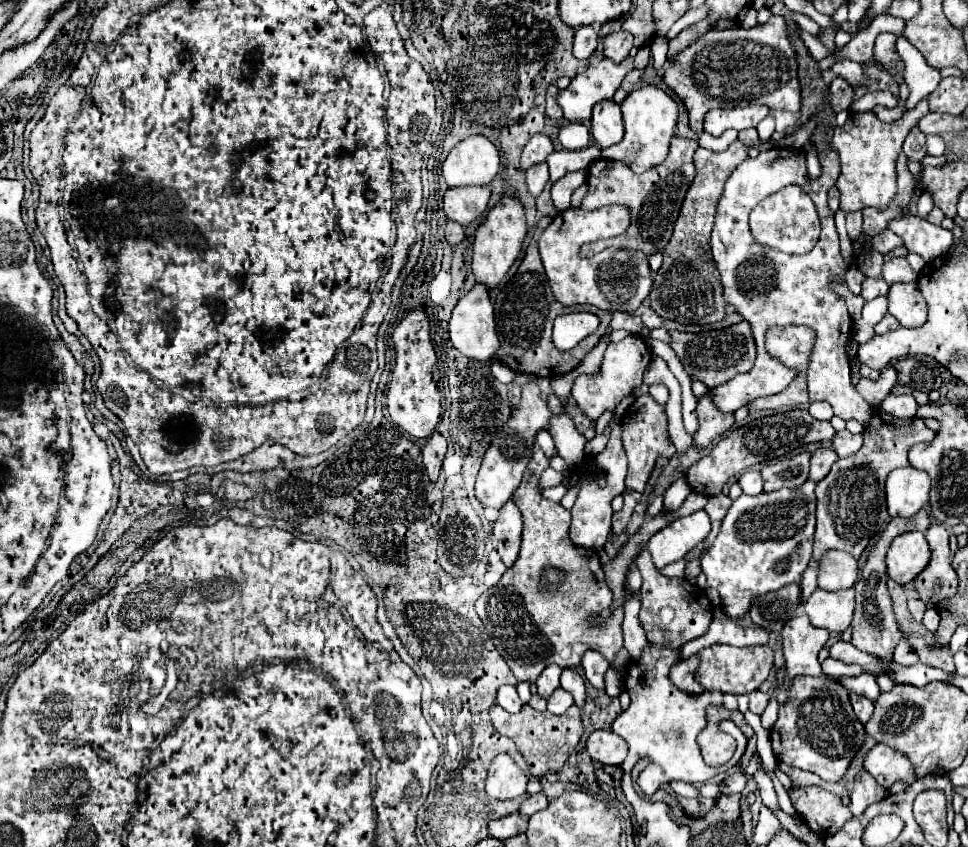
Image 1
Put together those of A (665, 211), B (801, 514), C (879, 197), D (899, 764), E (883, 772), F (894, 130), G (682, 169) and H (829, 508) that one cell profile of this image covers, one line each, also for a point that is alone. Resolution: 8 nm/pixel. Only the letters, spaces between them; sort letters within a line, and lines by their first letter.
A G
B
C F
D E
H

